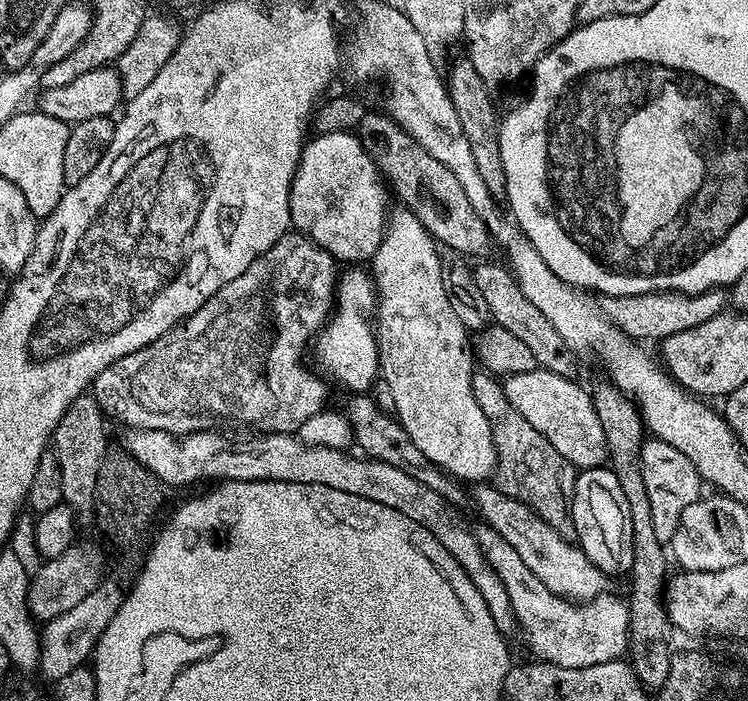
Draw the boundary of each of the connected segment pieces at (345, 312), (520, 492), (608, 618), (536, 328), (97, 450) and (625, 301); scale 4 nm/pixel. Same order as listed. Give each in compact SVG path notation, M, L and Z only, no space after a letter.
M352 266L348 273L339 277L336 285L334 311L327 324L320 329L314 340L316 360L321 368L340 384L345 384L356 394L368 390L378 380L380 351L376 345L374 313L376 310L376 285L363 267Z
M473 371L472 389L478 406L482 406L482 414L490 422L490 430L496 447L496 471L494 473L495 487L503 490L507 496L530 506L558 534L575 537L576 527L572 521L572 495L578 470L514 406L510 406L510 398L506 398L504 385L491 372Z
M487 526L477 527L475 533L478 546L484 551L484 557L492 563L492 568L498 574L502 586L506 586L506 594L510 594L510 606L516 615L519 635L524 635L525 642L532 647L533 657L560 667L576 668L618 660L629 651L630 614L627 599L619 600L618 597L612 596L613 594L605 594L583 602L567 600L565 596L559 596L548 590L546 586L542 586L542 582L538 582L536 575L530 574L526 562L518 558L514 546L510 546L510 542L502 538L502 534L498 534Z
M477 263L474 268L478 290L482 290L482 298L486 298L486 306L490 306L492 320L506 330L510 330L510 334L518 337L534 354L539 367L554 374L575 377L577 375L577 353L573 352L570 346L566 346L566 342L562 342L558 330L554 330L554 326L550 326L550 322L544 317L542 310L538 310L538 306L534 306L534 302L530 302L530 298L526 298L526 294L522 294L511 271L503 263L500 263L501 265L479 264Z
M85 394L70 402L66 414L62 414L58 426L52 431L50 448L55 452L56 461L62 470L63 503L67 504L81 521L93 519L99 467L110 448L108 436L104 433L104 420L106 421L105 413L95 395Z
M711 288L705 292L647 292L600 296L598 303L600 313L631 340L663 342L670 338L670 334L682 334L682 330L702 326L702 322L710 322L710 318L721 315L729 307L730 296L724 288Z

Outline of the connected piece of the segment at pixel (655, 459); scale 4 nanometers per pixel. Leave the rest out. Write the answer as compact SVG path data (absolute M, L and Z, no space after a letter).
M655 438L645 439L640 451L640 461L642 462L642 478L646 482L646 494L650 494L650 514L654 517L654 530L660 540L671 541L672 535L676 533L676 527L680 525L682 510L686 510L686 506L701 499L702 481L700 475L694 462L690 462L690 458L686 458L686 454L682 454L682 450L674 450L674 446Z

